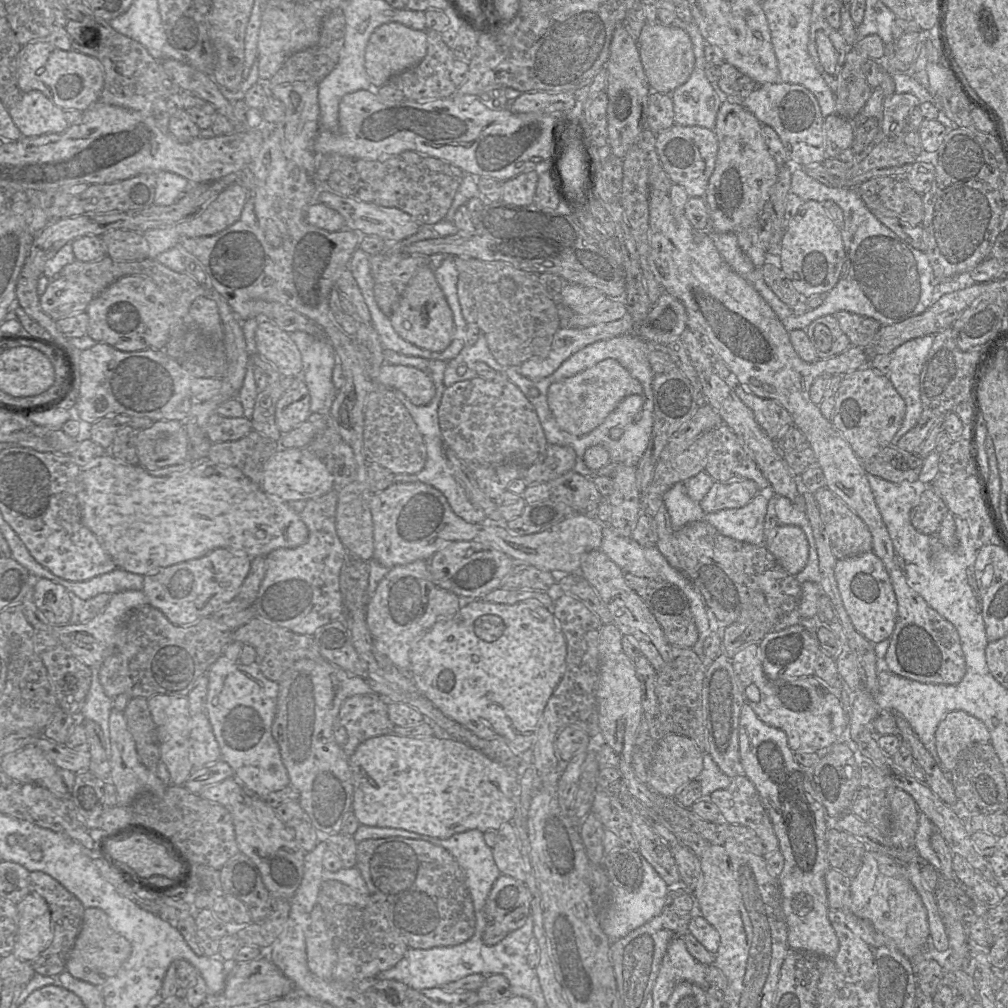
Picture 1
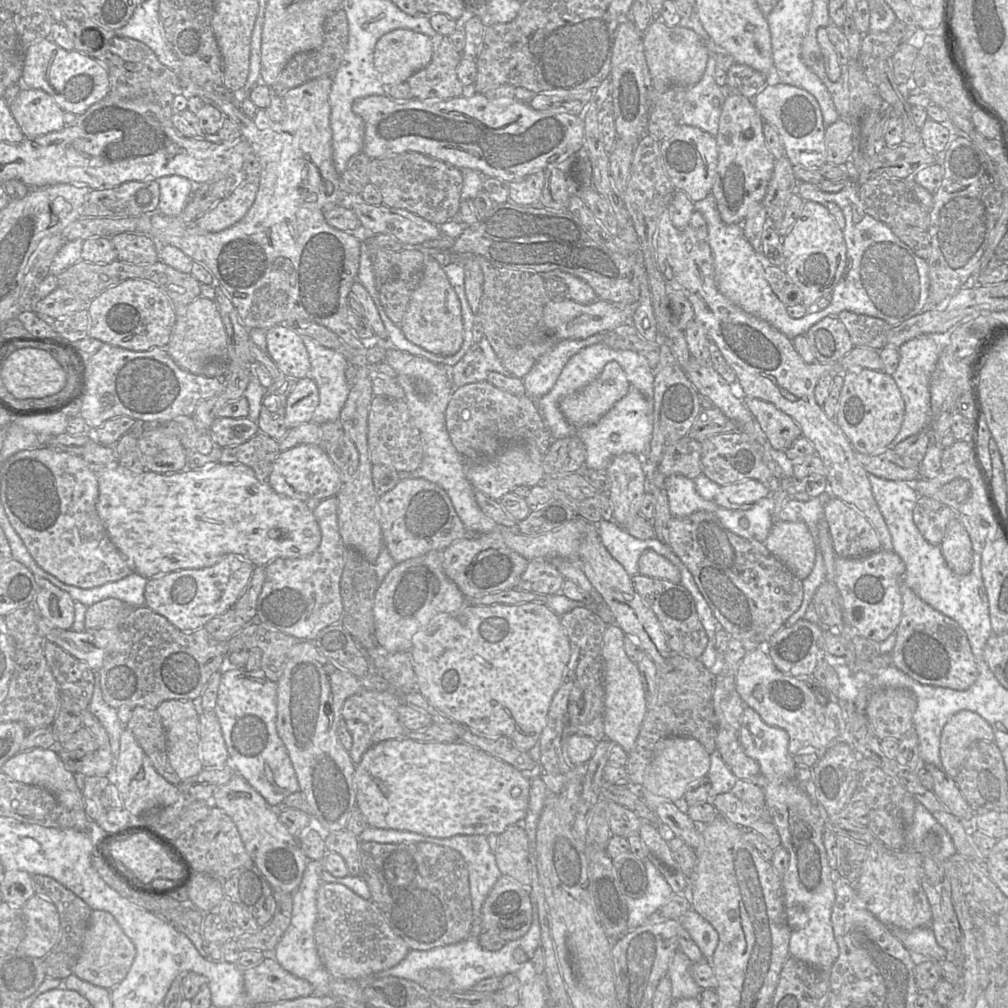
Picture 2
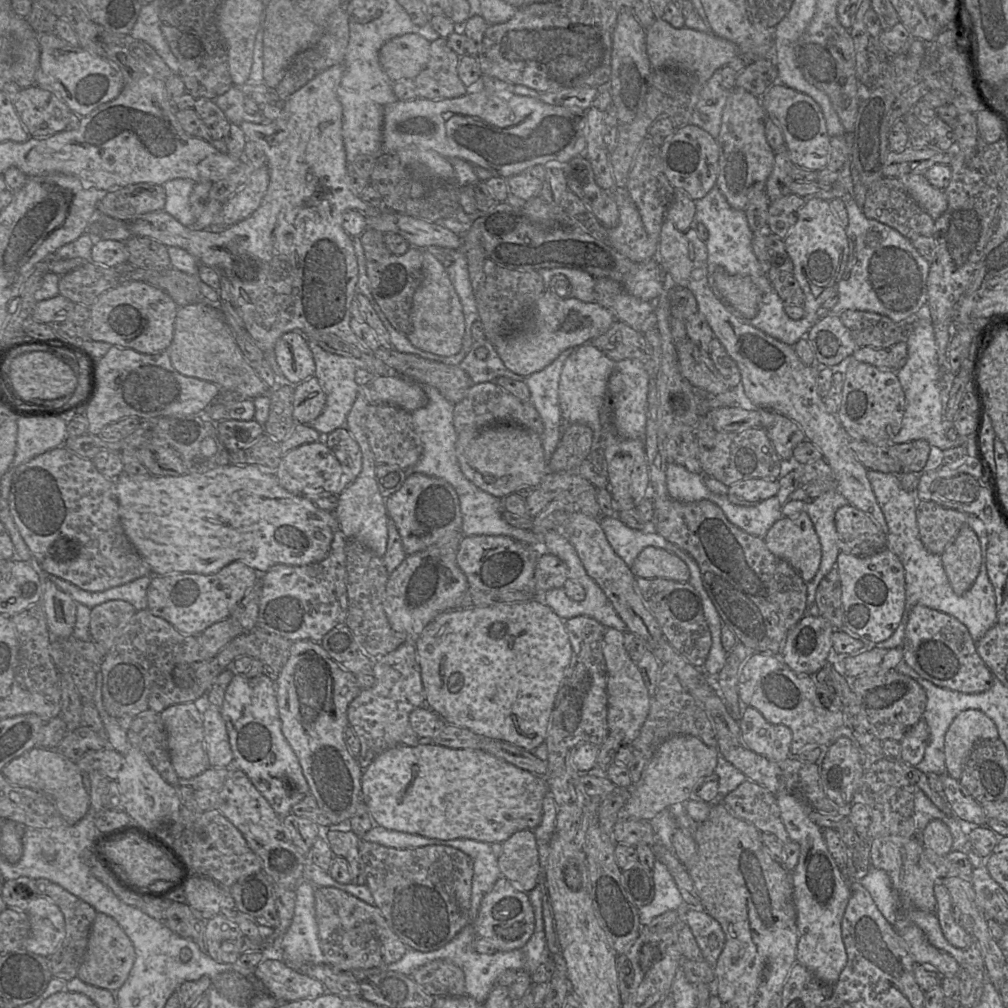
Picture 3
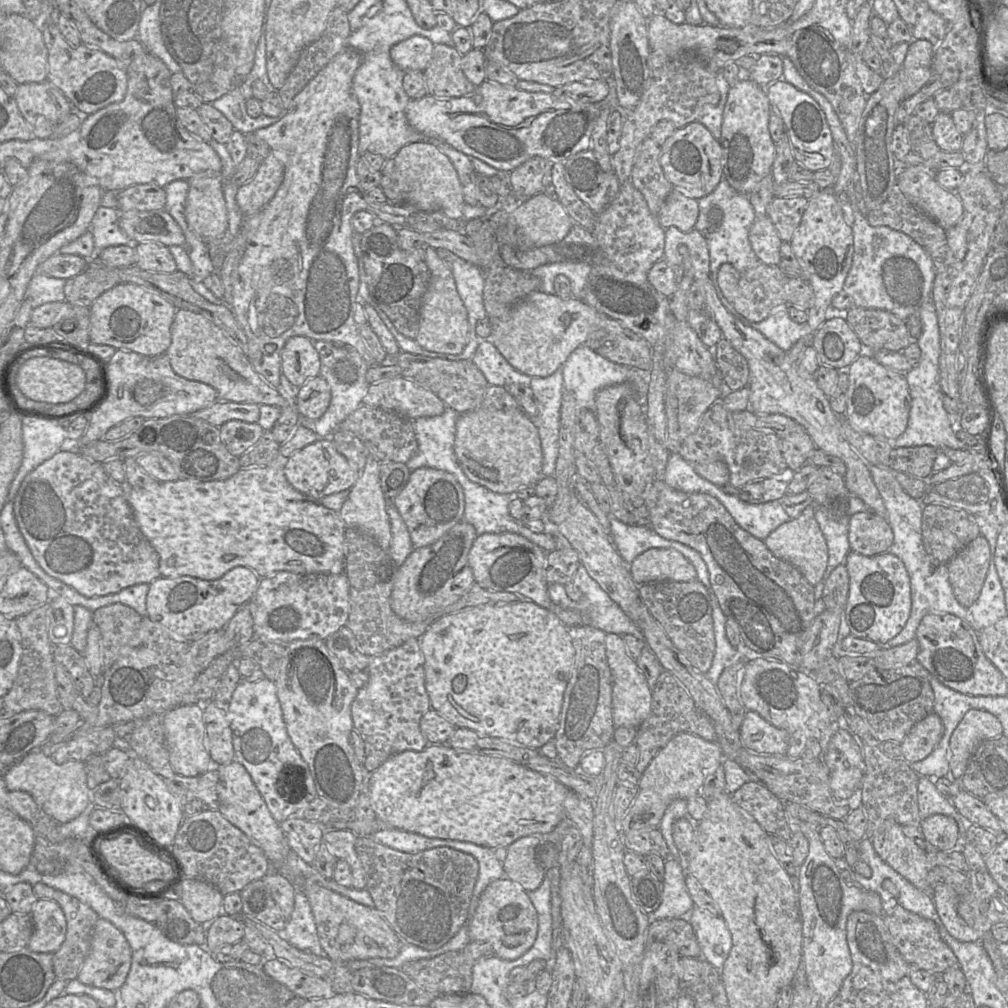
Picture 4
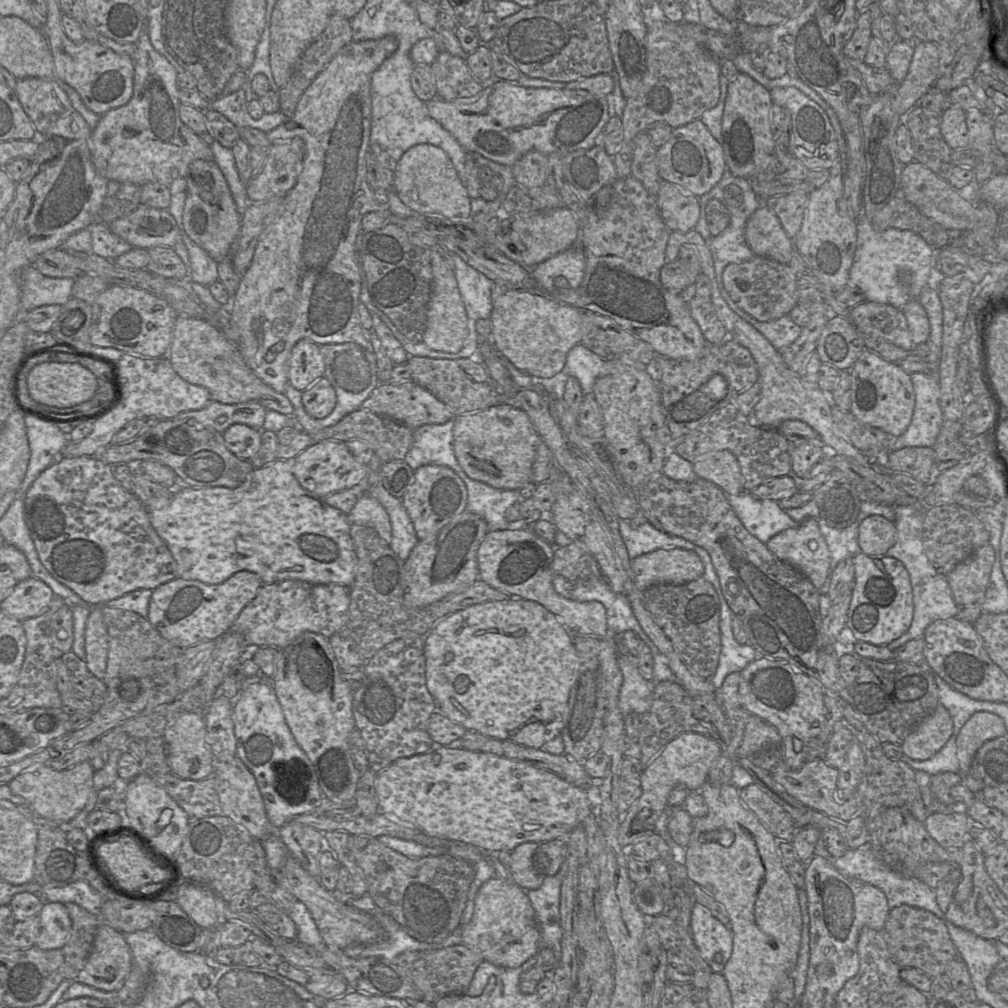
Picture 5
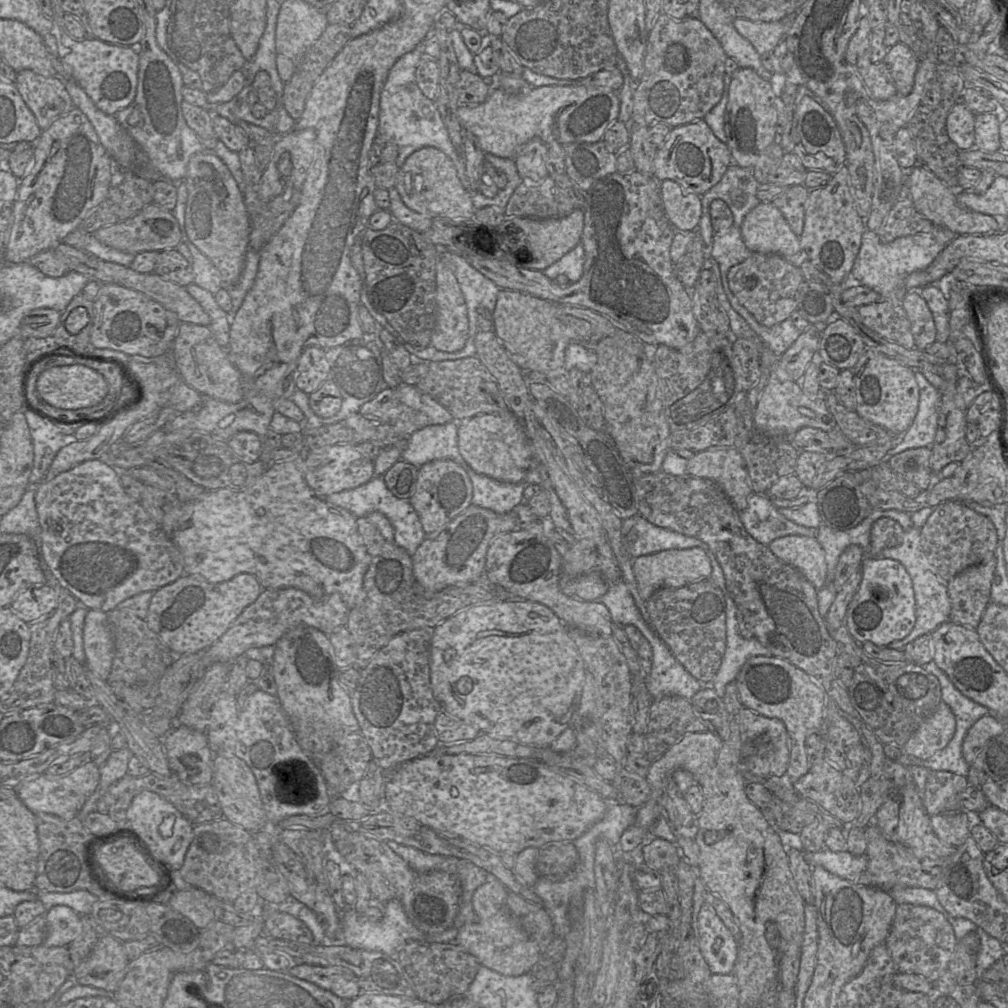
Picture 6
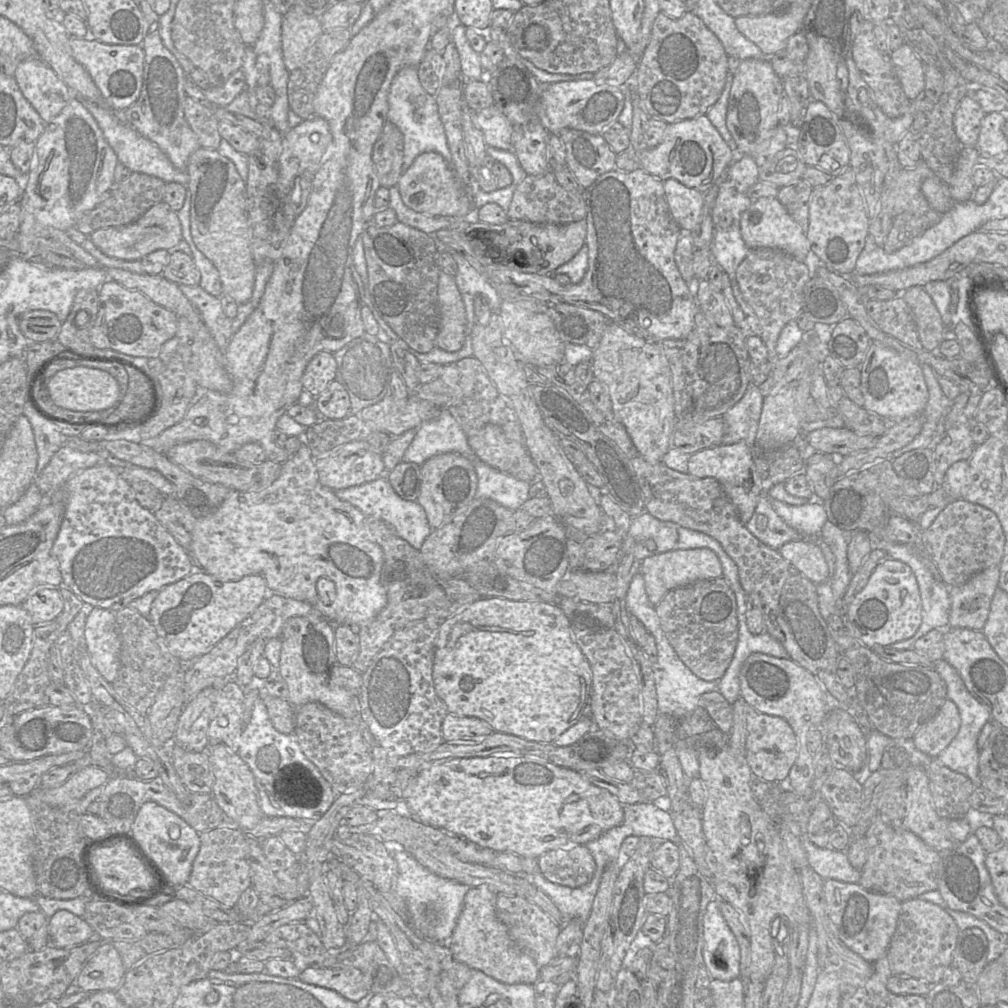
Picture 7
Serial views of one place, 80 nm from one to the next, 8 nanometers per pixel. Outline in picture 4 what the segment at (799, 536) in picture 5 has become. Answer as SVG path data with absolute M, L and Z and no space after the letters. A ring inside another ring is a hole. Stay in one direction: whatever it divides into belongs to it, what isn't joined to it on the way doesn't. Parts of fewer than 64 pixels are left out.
M807 507L797 518L783 523L764 540L774 556L794 565L812 586L822 580L828 563L827 544L814 516L816 508Z

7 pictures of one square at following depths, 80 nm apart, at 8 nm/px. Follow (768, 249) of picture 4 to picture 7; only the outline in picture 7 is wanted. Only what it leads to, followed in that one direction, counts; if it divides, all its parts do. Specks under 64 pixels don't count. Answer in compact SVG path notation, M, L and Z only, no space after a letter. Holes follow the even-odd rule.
M762 197L753 201L741 215L740 231L745 244L751 250L757 248L779 249L804 263L809 257L810 243L806 234L777 197Z

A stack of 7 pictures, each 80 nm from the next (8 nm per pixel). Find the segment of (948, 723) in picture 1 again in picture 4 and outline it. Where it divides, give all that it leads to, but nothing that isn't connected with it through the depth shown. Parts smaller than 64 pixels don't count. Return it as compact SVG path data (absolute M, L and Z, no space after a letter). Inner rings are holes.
M969 710L950 738L950 777L960 780L977 745L1002 734L1002 724L995 715L986 710Z

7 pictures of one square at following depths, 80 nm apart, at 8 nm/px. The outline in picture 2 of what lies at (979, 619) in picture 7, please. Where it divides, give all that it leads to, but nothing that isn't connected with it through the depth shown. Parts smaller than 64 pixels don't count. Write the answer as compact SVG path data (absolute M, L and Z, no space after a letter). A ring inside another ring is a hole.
M959 518L951 520L940 545L949 568L958 575L966 575L972 569L973 546L969 533Z

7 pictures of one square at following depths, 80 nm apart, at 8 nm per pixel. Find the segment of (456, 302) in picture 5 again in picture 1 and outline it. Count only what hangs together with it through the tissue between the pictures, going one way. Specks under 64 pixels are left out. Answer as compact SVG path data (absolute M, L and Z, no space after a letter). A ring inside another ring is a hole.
M429 267L420 268L404 289L397 308L390 315L390 321L395 331L406 341L432 352L445 350L452 342L454 336L454 319L443 291L441 290L434 274Z

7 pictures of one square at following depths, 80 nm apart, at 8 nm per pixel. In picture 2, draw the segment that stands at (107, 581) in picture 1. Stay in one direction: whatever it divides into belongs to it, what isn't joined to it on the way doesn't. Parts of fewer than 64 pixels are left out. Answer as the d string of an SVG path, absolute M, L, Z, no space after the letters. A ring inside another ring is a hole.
M136 572L131 573L121 580L90 589L65 584L49 573L45 573L44 578L67 592L74 601L81 602L86 607L107 598L120 599L133 608L145 605L144 593L148 578Z

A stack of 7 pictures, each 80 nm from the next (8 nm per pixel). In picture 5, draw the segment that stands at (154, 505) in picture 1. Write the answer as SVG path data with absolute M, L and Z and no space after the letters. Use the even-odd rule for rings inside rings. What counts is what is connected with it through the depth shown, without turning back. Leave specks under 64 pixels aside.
M276 459L254 468L236 488L176 487L168 504L148 511L151 524L166 543L176 563L176 576L220 584L234 573L248 570L257 574L262 584L283 580L301 580L312 584L337 583L350 589L354 580L356 553L350 536L347 514L329 506L324 497L305 490L293 474L294 459Z

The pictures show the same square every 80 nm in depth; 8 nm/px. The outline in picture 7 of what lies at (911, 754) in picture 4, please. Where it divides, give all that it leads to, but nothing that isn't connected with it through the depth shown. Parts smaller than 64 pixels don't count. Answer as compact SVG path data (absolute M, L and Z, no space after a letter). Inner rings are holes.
M946 699L938 712L913 735L915 747L924 754L935 757L956 737L961 725L957 705Z

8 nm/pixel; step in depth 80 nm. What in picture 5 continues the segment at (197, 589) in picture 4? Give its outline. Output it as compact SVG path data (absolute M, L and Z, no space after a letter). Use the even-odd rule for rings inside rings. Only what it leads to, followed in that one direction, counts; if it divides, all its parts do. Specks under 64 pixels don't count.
M248 570L238 571L220 584L206 584L199 580L176 577L153 590L147 619L163 638L181 649L204 641L217 641L231 628L243 608L255 598L261 585L259 576Z

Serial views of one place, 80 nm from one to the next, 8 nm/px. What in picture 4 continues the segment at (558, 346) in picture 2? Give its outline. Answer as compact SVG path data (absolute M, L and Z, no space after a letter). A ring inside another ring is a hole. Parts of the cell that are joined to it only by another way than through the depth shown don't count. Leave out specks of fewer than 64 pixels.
M562 366L553 374L547 377L532 377L529 387L533 391L535 402L538 408L537 415L530 417L538 429L543 454L542 473L543 476L554 476L556 460L558 455L558 437L560 427L560 413L562 396L564 392Z

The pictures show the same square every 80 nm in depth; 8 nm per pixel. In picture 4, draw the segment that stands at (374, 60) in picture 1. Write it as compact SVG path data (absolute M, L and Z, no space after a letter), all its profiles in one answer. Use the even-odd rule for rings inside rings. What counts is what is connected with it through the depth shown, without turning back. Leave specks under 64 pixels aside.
M412 36L394 45L390 49L393 63L404 72L420 71L427 68L434 44L423 36Z

